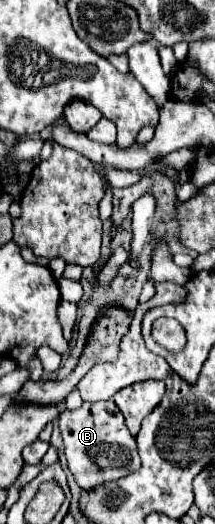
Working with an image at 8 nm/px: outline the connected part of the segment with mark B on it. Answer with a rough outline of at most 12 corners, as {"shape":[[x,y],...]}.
{"shape":[[112,399],[62,411],[82,489],[138,469],[136,439]]}

